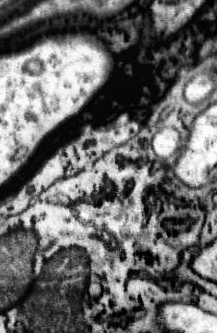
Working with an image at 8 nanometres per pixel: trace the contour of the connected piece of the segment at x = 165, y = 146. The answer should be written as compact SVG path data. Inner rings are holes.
M164 127L160 129L154 139L152 139L152 147L154 147L154 153L160 157L160 159L168 159L172 153L178 151L178 145L180 145L180 135L174 127Z

